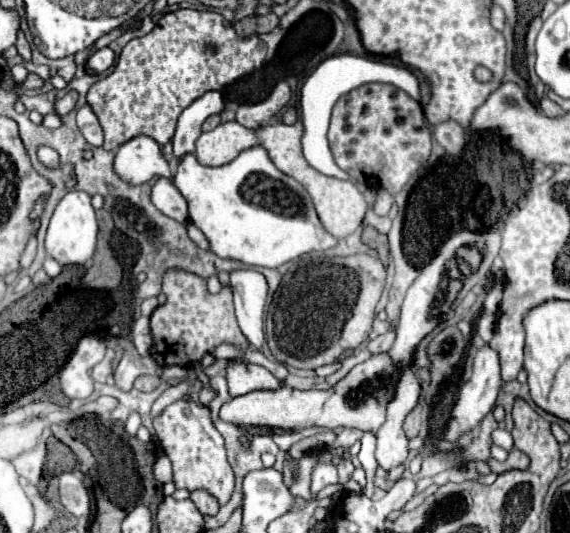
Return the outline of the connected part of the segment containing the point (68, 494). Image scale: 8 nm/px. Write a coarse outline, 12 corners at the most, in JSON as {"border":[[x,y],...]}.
{"border":[[75,473],[59,475],[59,497],[75,517],[89,515],[89,495]]}

